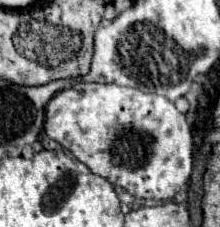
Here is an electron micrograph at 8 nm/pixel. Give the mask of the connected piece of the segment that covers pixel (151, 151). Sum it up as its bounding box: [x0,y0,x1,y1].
[45,82,193,200]

